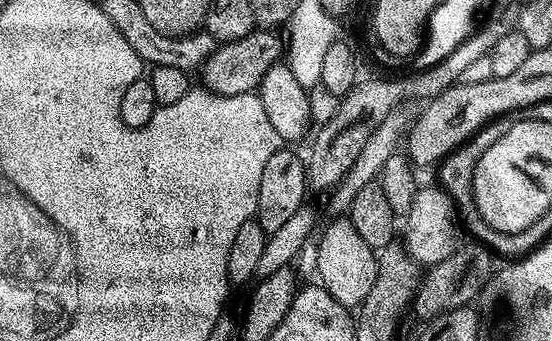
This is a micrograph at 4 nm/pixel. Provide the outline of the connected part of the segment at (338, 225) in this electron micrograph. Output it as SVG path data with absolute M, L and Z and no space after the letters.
M336 216L331 221L332 224L318 236L318 268L314 274L319 285L324 286L326 292L330 292L334 300L338 300L338 304L349 308L359 308L366 300L366 296L370 296L370 288L374 288L374 280L378 272L378 254L370 244L366 244L366 240L362 240L362 236L358 236L354 224L347 216Z

